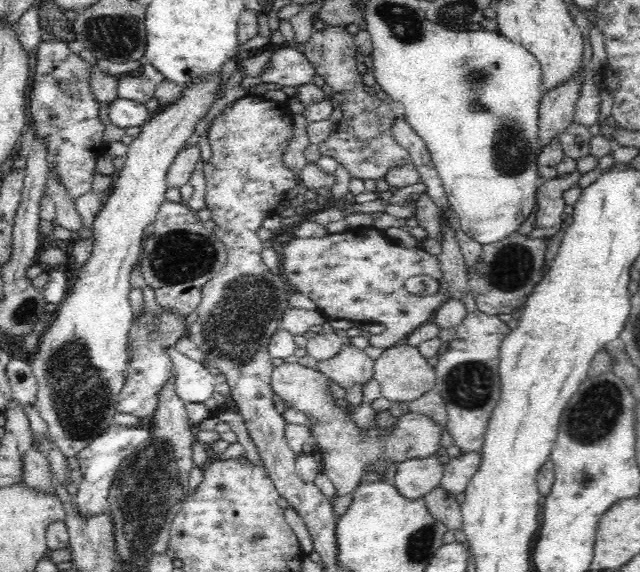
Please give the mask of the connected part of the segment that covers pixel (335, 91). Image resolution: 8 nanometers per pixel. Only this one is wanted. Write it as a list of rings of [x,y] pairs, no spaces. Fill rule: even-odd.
[[[326,26],[323,30],[315,30],[312,37],[298,48],[309,59],[309,62],[314,66],[318,76],[323,77],[325,88],[330,91],[330,95],[339,103],[339,109],[343,113],[342,119],[335,124],[323,142],[318,144],[318,153],[320,155],[328,155],[332,159],[336,159],[342,167],[346,167],[346,171],[352,177],[358,179],[382,179],[390,169],[406,165],[411,161],[408,150],[404,149],[396,141],[394,134],[394,125],[396,115],[392,107],[388,104],[389,100],[379,99],[375,93],[371,93],[368,85],[362,80],[362,75],[356,70],[356,46],[355,35],[350,34],[346,30],[346,26]]]

